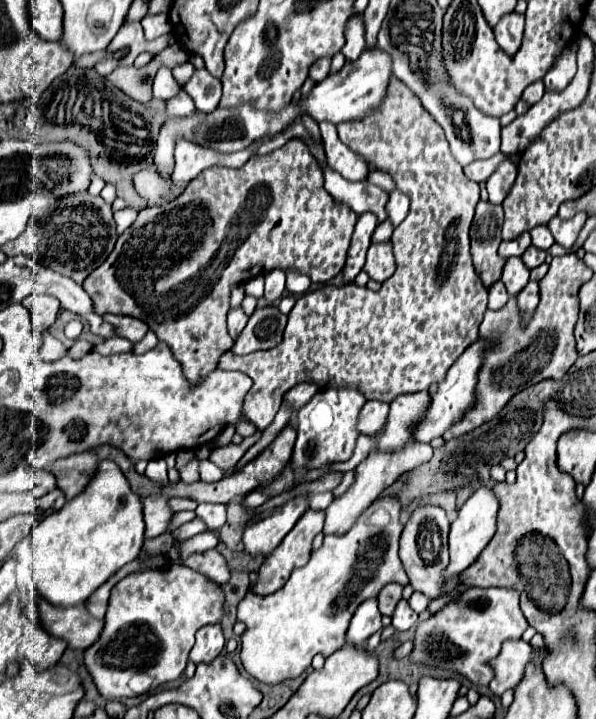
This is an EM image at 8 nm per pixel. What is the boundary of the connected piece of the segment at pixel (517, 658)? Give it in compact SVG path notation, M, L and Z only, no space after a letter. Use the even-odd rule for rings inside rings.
M517 640L515 646L507 644L505 654L501 654L495 662L491 662L495 666L495 678L491 680L489 688L495 696L503 696L505 690L515 688L521 678L525 676L525 668L529 662L533 662L535 666L541 666L545 656L547 656L547 646L535 648L525 640ZM509 652L509 654L507 654Z

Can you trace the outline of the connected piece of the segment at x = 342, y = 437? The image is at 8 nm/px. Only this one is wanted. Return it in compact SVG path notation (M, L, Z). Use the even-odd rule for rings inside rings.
M331 388L319 390L299 412L297 412L297 442L293 448L295 466L307 466L309 470L319 468L327 462L345 462L351 458L357 440L357 418L365 404L363 394L355 388Z

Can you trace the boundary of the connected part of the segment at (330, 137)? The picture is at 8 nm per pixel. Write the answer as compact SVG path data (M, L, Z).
M321 122L319 128L321 128L323 142L325 142L325 154L327 154L329 168L339 172L345 180L351 180L351 182L365 180L369 174L367 162L339 140L337 126L331 122Z

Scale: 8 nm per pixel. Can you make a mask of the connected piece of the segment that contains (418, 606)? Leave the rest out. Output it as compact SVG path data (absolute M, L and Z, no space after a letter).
M413 592L411 598L409 598L409 606L411 606L417 614L421 614L421 612L427 608L427 604L429 604L429 598L427 598L425 594L421 594L421 592Z

